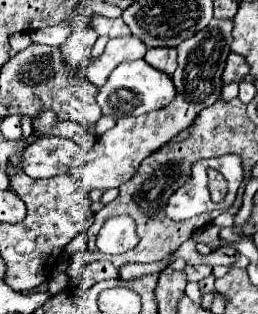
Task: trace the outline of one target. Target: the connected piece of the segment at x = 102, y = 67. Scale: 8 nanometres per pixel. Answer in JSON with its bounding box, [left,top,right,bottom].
[87,36,147,86]

